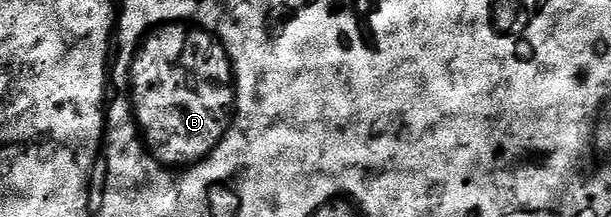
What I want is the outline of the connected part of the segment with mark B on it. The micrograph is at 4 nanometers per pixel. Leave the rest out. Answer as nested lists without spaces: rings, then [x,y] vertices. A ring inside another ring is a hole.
[[[172,21],[143,38],[131,65],[129,96],[151,156],[168,167],[186,167],[213,153],[231,125],[234,67],[215,34],[194,23]]]

